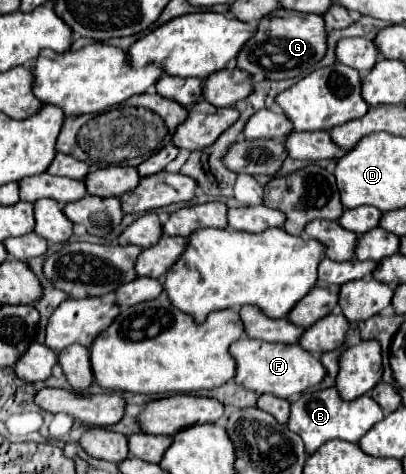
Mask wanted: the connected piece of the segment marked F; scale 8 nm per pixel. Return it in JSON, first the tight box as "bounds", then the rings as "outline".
{"bounds":[228,338,326,400],"outline":[[[240,338],[230,346],[228,352],[236,360],[234,382],[256,394],[274,394],[288,400],[292,394],[300,394],[306,388],[320,384],[326,374],[320,360],[300,344],[270,344],[252,338]]]}

